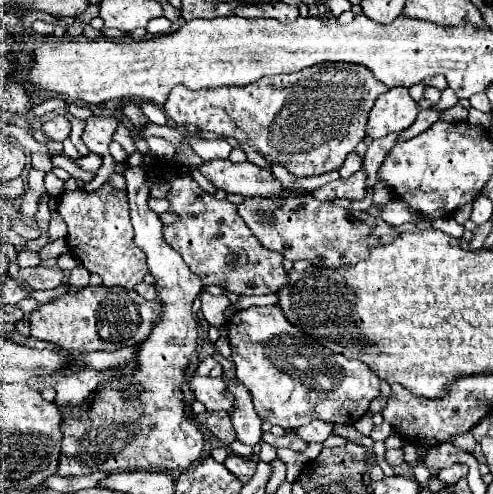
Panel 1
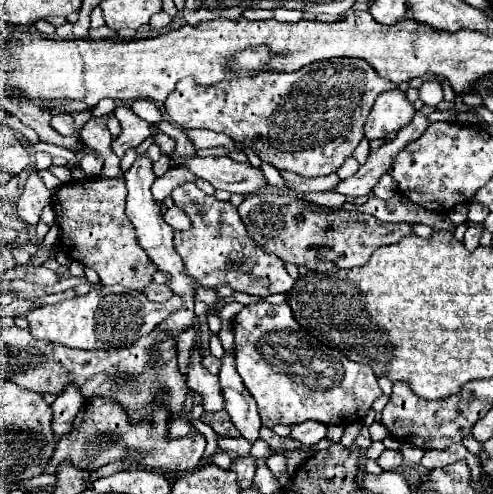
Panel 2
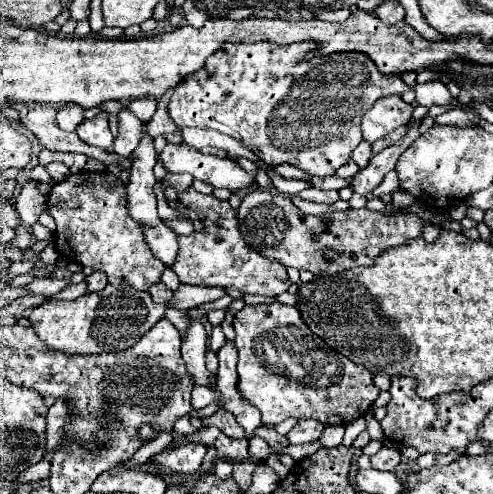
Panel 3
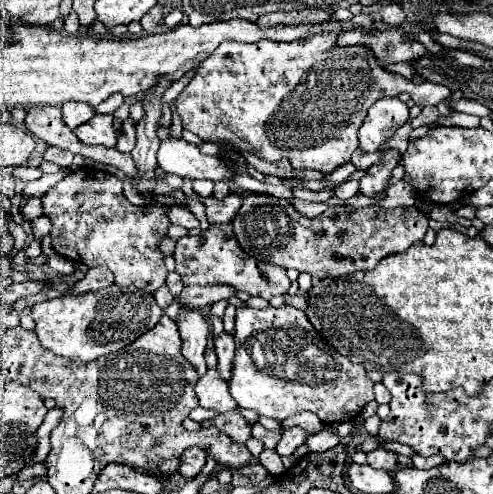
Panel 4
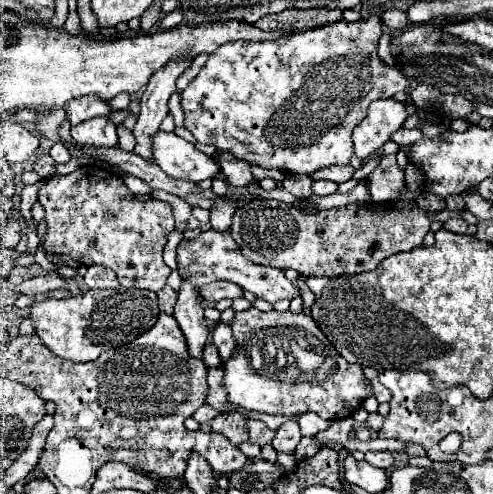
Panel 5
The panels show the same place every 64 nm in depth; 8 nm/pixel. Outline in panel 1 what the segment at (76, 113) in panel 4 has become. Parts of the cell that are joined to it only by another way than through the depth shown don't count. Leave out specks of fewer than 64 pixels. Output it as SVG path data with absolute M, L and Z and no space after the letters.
M56 116L50 122L42 124L42 132L44 132L46 138L62 142L70 134L70 122L64 116Z

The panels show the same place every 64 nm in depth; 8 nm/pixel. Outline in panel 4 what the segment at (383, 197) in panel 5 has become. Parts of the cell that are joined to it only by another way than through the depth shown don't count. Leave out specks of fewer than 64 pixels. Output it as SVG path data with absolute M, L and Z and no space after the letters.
M386 150L382 154L382 158L366 170L364 178L360 180L358 192L364 194L364 196L376 196L376 194L384 192L386 180L390 178L392 170L398 166L398 160L400 160L400 152L398 150Z

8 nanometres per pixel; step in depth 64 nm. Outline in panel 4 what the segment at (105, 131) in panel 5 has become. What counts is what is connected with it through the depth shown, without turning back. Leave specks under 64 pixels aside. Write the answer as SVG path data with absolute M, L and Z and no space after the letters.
M112 114L92 116L88 122L80 124L74 130L74 134L84 144L102 144L102 146L114 148L116 146L116 132L112 128L112 120L114 120Z

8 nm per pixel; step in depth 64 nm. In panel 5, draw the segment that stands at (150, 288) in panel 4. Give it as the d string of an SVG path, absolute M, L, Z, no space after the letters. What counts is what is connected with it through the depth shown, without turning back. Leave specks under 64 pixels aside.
M80 166L76 172L68 176L50 178L38 194L38 202L46 210L48 232L44 240L44 250L54 254L66 254L72 260L84 266L106 266L116 272L116 278L126 288L146 288L158 292L166 286L166 278L170 276L170 268L162 260L162 250L166 246L166 236L174 228L174 216L168 202L148 200L138 202L132 198L132 192L126 188L122 178L110 170L98 166Z

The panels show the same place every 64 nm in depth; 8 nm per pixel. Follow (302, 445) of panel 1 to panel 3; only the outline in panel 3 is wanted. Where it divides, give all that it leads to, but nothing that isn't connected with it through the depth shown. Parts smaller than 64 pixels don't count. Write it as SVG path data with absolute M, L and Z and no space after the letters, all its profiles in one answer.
M260 426L258 430L256 430L256 436L260 436L260 438L264 438L276 452L282 452L290 442L288 442L288 438L286 436L280 436L274 428L268 428L268 426Z

